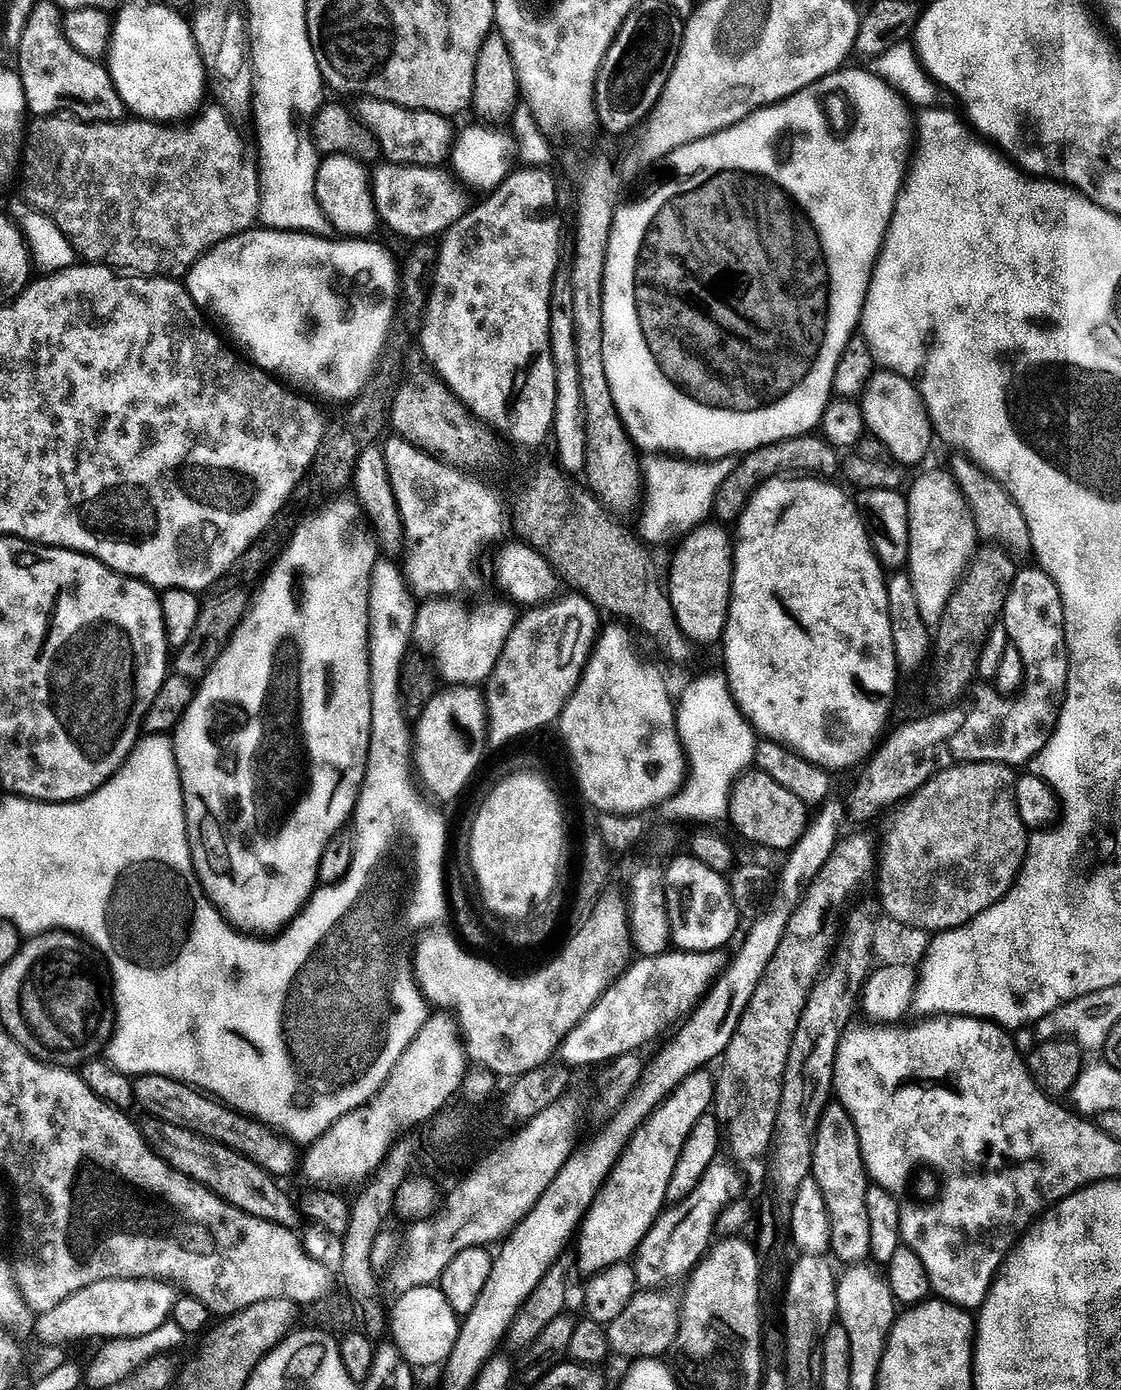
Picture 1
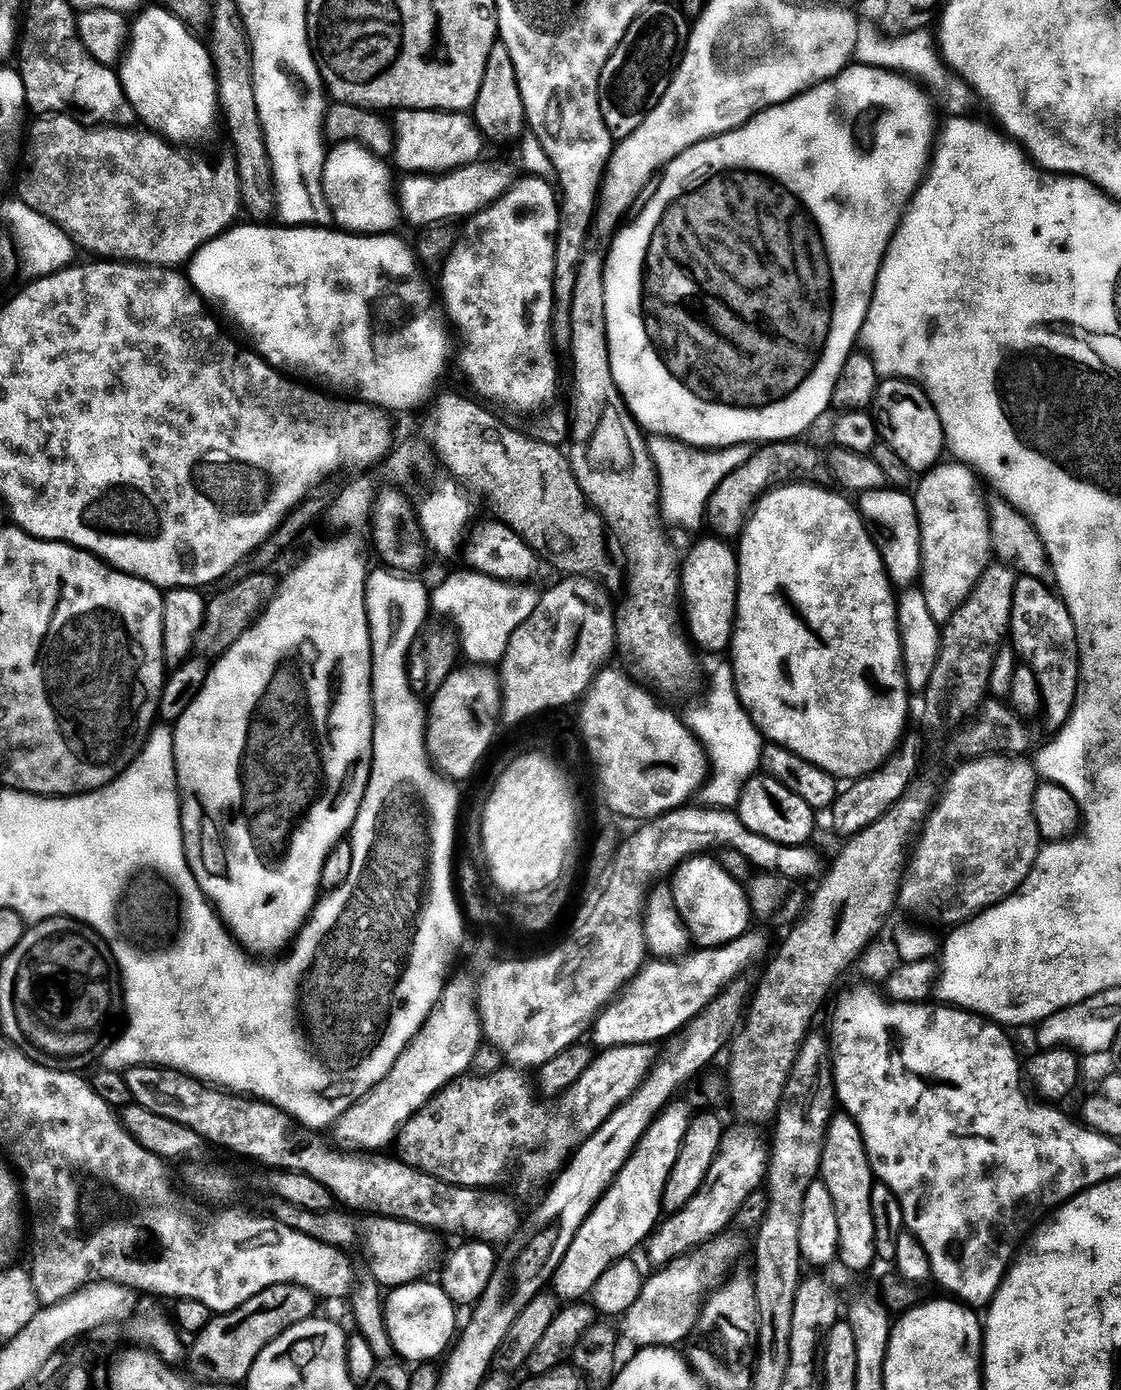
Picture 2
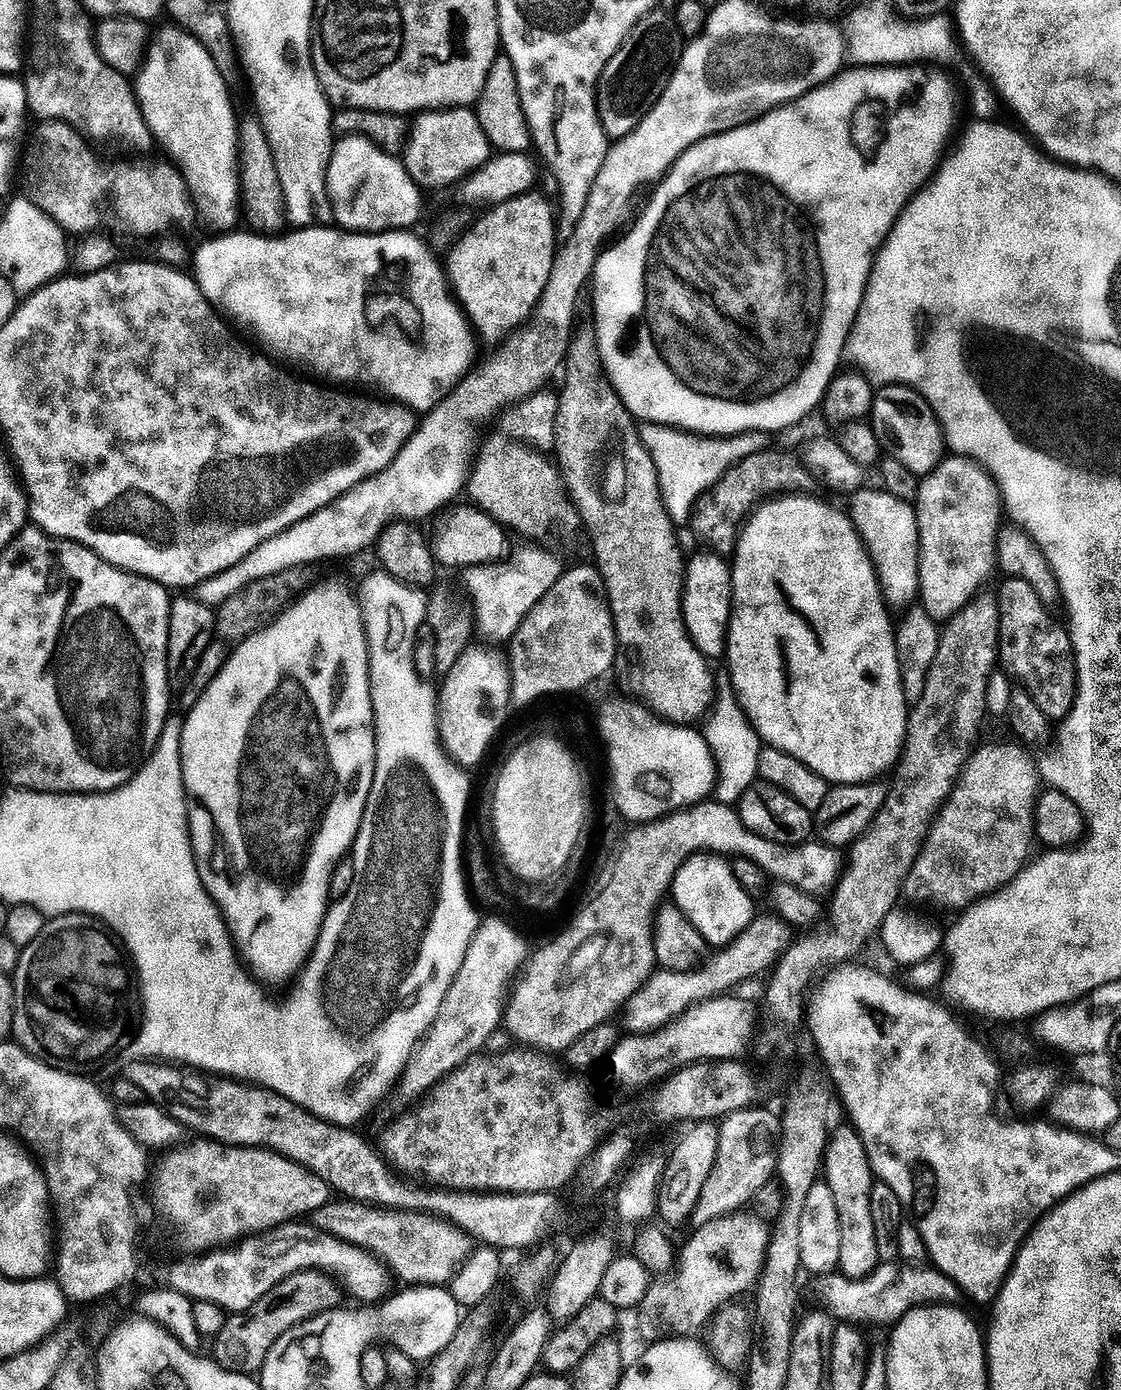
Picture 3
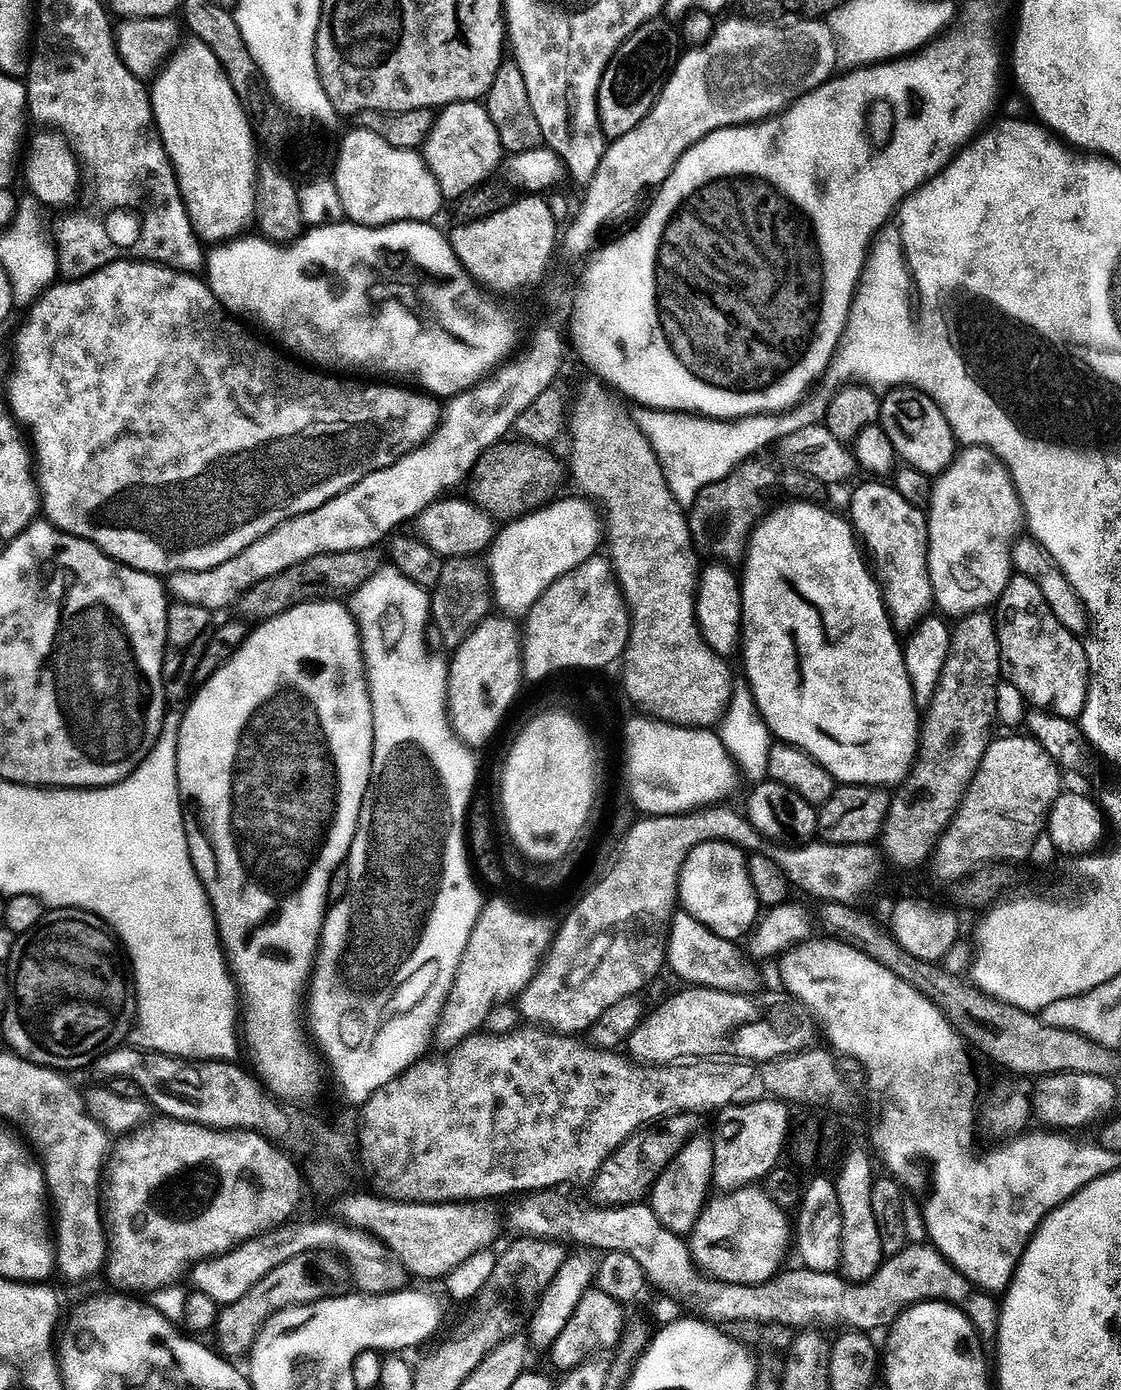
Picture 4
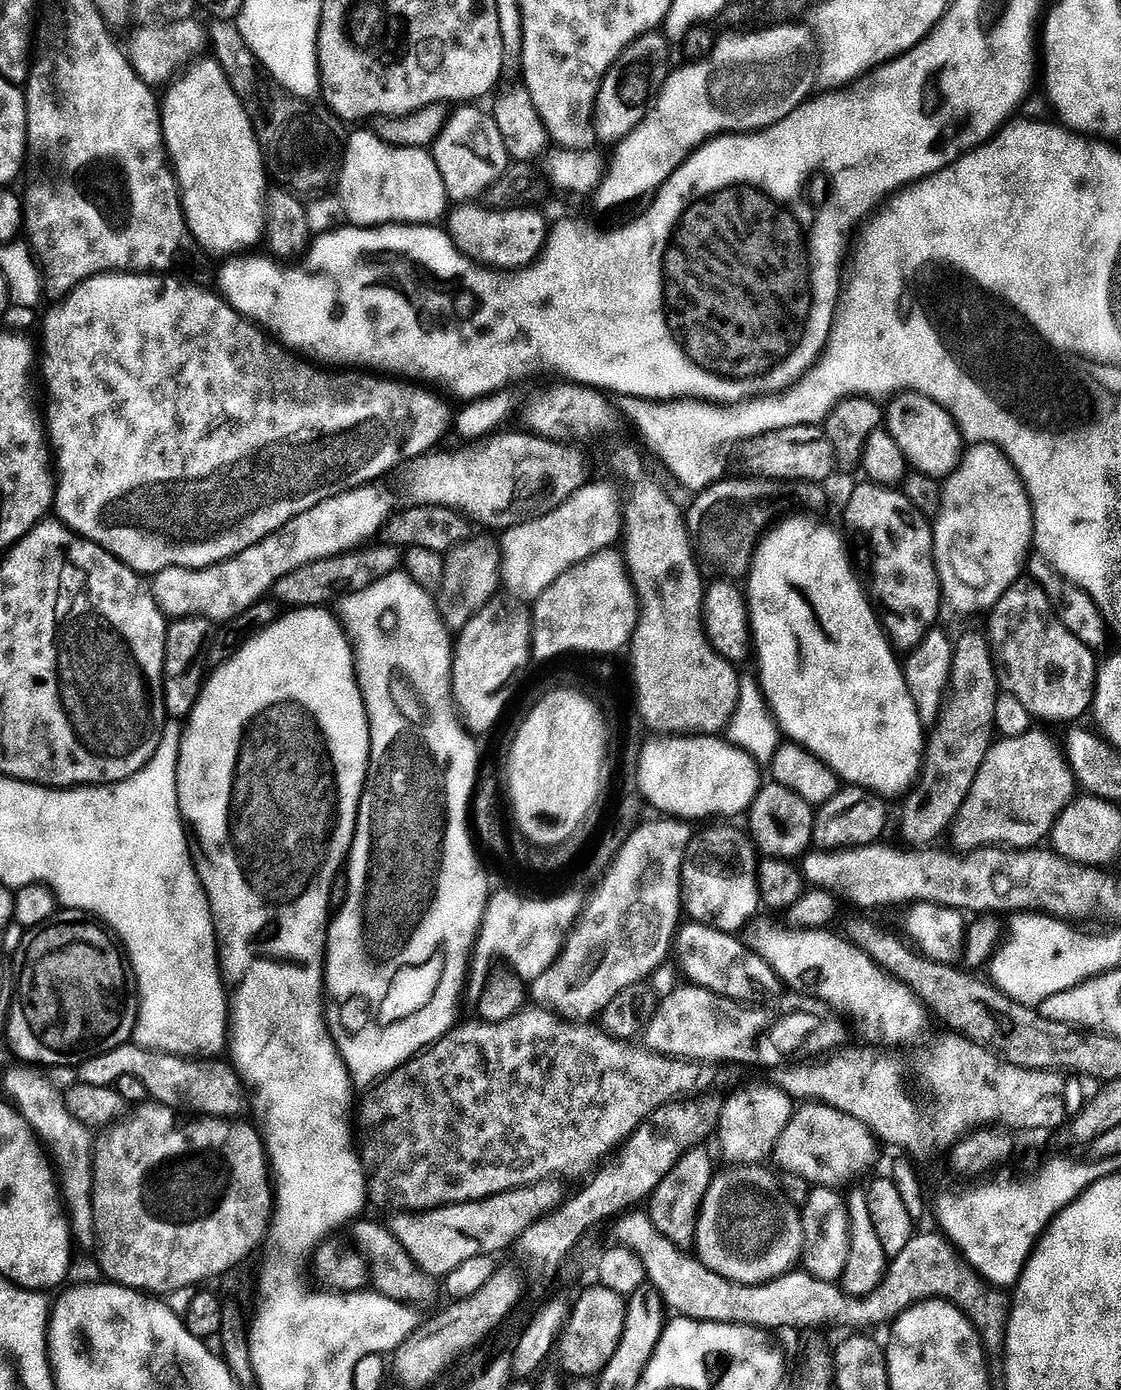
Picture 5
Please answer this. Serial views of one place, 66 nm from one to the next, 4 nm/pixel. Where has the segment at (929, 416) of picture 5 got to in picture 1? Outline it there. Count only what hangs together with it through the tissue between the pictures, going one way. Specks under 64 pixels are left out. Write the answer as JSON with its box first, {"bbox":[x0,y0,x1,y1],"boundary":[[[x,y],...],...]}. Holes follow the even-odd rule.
{"bbox":[859,371,934,464],"boundary":[[[877,371],[868,379],[859,401],[860,409],[864,411],[864,426],[871,435],[876,436],[886,450],[890,450],[893,461],[900,464],[920,464],[928,456],[928,451],[932,448],[934,441],[934,429],[932,419],[928,416],[928,407],[924,405],[924,400],[920,397],[919,387],[911,379],[900,376],[898,373],[888,371]]]}

